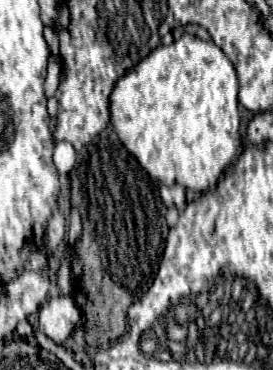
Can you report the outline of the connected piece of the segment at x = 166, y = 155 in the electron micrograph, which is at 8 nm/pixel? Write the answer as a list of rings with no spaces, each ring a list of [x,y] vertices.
[[[184,33],[178,41],[174,41],[172,45],[158,45],[156,49],[150,51],[148,57],[144,57],[140,63],[136,63],[134,67],[130,67],[116,83],[114,89],[110,93],[110,123],[112,129],[116,131],[118,139],[122,141],[122,145],[128,149],[130,155],[134,155],[140,163],[140,167],[154,179],[160,181],[164,185],[174,185],[180,183],[186,189],[192,191],[206,191],[212,189],[218,181],[218,177],[222,175],[222,171],[232,163],[238,145],[240,145],[240,113],[238,113],[238,79],[236,79],[236,71],[232,67],[232,63],[226,59],[226,55],[222,53],[220,47],[216,47],[212,41],[202,41],[196,35]]]

